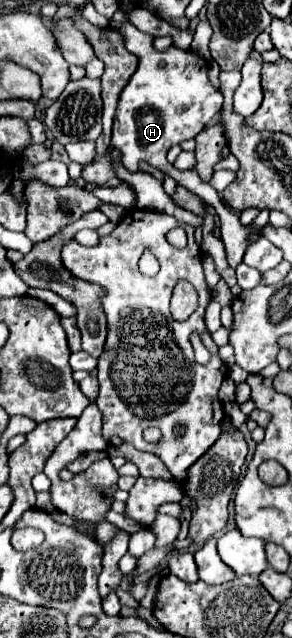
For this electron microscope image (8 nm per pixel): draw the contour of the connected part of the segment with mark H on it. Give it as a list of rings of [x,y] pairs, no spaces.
[[[109,22],[109,28],[117,30],[125,38],[125,48],[131,54],[135,54],[139,60],[135,74],[131,76],[129,84],[123,88],[119,98],[119,106],[113,122],[111,146],[123,154],[121,160],[127,170],[137,172],[137,162],[147,162],[159,168],[161,172],[165,172],[167,176],[171,176],[179,186],[195,192],[209,206],[213,206],[217,210],[217,216],[221,218],[221,240],[225,244],[227,262],[231,268],[237,268],[249,246],[247,238],[259,228],[253,224],[243,226],[239,216],[229,212],[221,204],[219,194],[209,184],[199,182],[197,172],[179,172],[165,160],[165,150],[179,144],[181,140],[195,138],[219,114],[223,96],[207,78],[207,62],[197,52],[181,50],[177,46],[171,46],[165,52],[155,50],[152,36],[139,32],[129,22],[125,24]]]

